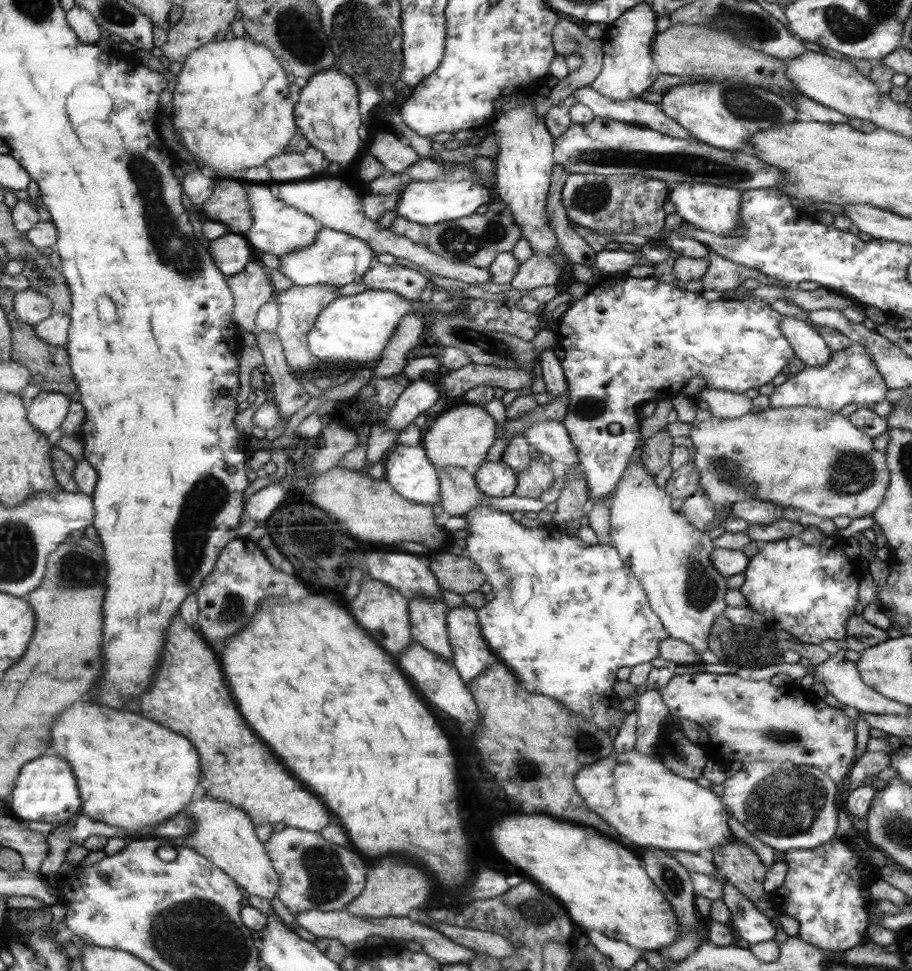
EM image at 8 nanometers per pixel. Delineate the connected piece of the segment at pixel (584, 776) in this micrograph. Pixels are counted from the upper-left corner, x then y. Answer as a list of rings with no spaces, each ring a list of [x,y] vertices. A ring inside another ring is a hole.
[[[614,749],[612,755],[581,768],[577,772],[576,787],[586,804],[602,819],[614,824],[618,834],[632,844],[664,850],[684,850],[710,857],[714,850],[732,840],[732,832],[728,828],[728,810],[710,787],[702,788],[700,784],[674,774],[664,766],[664,762],[660,762],[660,758],[646,756],[638,750],[618,754]]]

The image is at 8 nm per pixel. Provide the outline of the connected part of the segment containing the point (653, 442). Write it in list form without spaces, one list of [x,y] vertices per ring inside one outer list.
[[[664,428],[662,431],[648,437],[643,443],[640,460],[654,476],[669,464],[673,455],[673,436]]]

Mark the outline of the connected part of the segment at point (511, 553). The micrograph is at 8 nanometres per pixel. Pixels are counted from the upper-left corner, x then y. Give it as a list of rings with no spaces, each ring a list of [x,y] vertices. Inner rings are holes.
[[[476,505],[474,509],[464,513],[463,518],[467,521],[467,530],[470,531],[470,535],[465,538],[465,555],[481,567],[482,572],[488,578],[488,584],[492,586],[492,592],[494,592],[494,598],[487,602],[484,607],[478,609],[481,632],[493,653],[499,660],[504,661],[510,669],[514,670],[514,673],[521,678],[522,684],[529,692],[542,692],[542,696],[554,696],[554,700],[562,700],[562,704],[566,704],[566,708],[570,708],[570,712],[574,712],[574,716],[590,720],[598,728],[604,728],[606,733],[609,732],[610,726],[620,728],[629,712],[622,709],[622,700],[614,692],[613,686],[616,684],[616,680],[619,680],[616,677],[618,668],[624,668],[624,666],[634,668],[638,664],[650,662],[650,660],[660,656],[660,644],[662,640],[669,637],[669,631],[665,628],[664,622],[657,613],[653,611],[644,586],[634,576],[633,570],[626,564],[617,548],[612,544],[597,543],[589,545],[577,535],[572,536],[568,533],[562,533],[553,524],[544,525],[542,528],[526,528],[526,526],[522,526],[514,520],[512,513],[502,512],[501,509],[495,509],[492,505]]]

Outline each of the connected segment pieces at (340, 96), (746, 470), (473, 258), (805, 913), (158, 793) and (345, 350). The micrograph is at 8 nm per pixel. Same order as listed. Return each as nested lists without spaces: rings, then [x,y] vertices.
[[[333,67],[307,79],[298,95],[296,118],[301,133],[316,150],[324,154],[324,158],[328,158],[335,172],[346,175],[344,171],[350,170],[348,166],[362,146],[358,128],[363,124],[363,120],[360,120],[358,112],[358,86],[353,77]]]
[[[811,406],[796,407],[796,408],[766,408],[760,410],[758,413],[750,412],[742,418],[734,418],[734,420],[722,420],[712,416],[710,420],[692,422],[690,434],[688,437],[692,439],[696,452],[692,453],[692,460],[696,469],[701,473],[701,486],[705,490],[706,495],[719,507],[732,506],[734,503],[740,503],[742,500],[754,498],[756,500],[764,500],[778,504],[783,508],[800,508],[808,514],[813,514],[823,519],[834,519],[840,516],[847,516],[851,519],[864,518],[866,516],[872,517],[874,510],[882,504],[884,496],[886,495],[888,486],[891,480],[891,472],[888,471],[885,454],[872,446],[872,438],[868,440],[868,433],[863,429],[858,428],[853,424],[849,417],[845,417],[840,413],[830,412],[823,408],[816,408]]]
[[[494,199],[488,204],[488,211],[484,214],[473,214],[445,223],[428,225],[427,248],[443,258],[478,268],[489,268],[496,262],[496,257],[502,252],[511,252],[517,246],[524,233],[521,225],[514,220],[513,212],[506,204]]]
[[[837,838],[831,840],[828,844],[822,844],[820,847],[813,849],[793,849],[790,851],[785,851],[783,860],[786,861],[786,864],[788,865],[785,880],[780,887],[771,892],[769,897],[773,908],[778,912],[778,914],[789,914],[798,920],[800,923],[800,931],[797,935],[798,938],[800,938],[802,941],[805,941],[807,944],[812,944],[817,948],[823,949],[825,952],[844,952],[858,946],[858,944],[864,940],[864,936],[866,936],[866,928],[868,928],[869,904],[868,901],[866,901],[866,897],[862,895],[862,892],[864,892],[866,888],[869,888],[875,880],[881,878],[880,867],[874,865],[874,863],[871,863],[871,861],[862,859],[860,856],[856,856],[856,854],[854,854],[854,850],[852,850],[852,847],[848,846],[848,842],[844,844],[842,839]]]
[[[88,700],[77,701],[66,708],[66,711],[62,711],[61,718],[55,720],[52,738],[49,752],[65,757],[73,766],[84,805],[80,814],[85,814],[92,820],[124,828],[137,837],[149,837],[152,827],[173,818],[194,802],[192,798],[198,786],[198,778],[203,774],[201,764],[198,764],[196,748],[188,738],[149,717]]]
[[[369,289],[354,295],[336,297],[320,311],[314,326],[308,331],[308,350],[322,363],[332,360],[366,362],[366,358],[374,360],[382,355],[382,349],[388,345],[400,319],[414,312],[416,307],[398,292]]]

